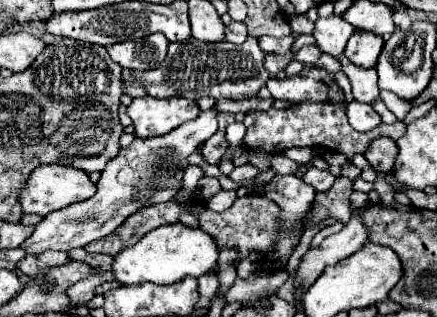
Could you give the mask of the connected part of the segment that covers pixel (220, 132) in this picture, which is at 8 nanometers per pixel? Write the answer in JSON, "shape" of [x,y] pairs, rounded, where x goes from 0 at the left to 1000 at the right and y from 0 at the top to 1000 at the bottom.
{"shape":[[[506,356],[497,375],[501,375],[501,407],[497,407],[497,420],[492,420],[492,426],[465,457],[465,470],[460,470],[465,502],[469,502],[474,514],[483,514],[483,521],[497,521],[497,514],[506,508],[506,495],[515,489],[519,464],[524,464],[519,438],[515,438],[515,401],[524,394],[524,382],[529,382],[533,369]]]}

